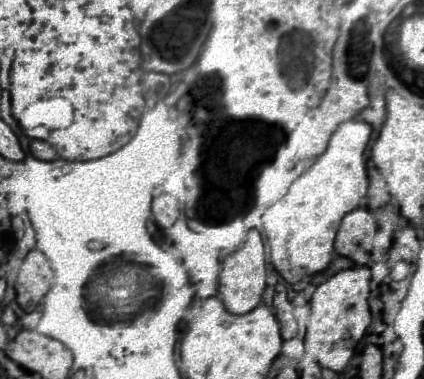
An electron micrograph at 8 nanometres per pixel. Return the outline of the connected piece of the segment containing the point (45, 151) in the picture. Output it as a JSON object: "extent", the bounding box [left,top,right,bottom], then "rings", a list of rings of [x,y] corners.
{"extent":[30,140,56,160],"rings":[[[32,140],[30,144],[30,152],[38,158],[38,160],[56,160],[56,152],[52,150],[52,146],[48,142],[42,142],[42,140]]]}

